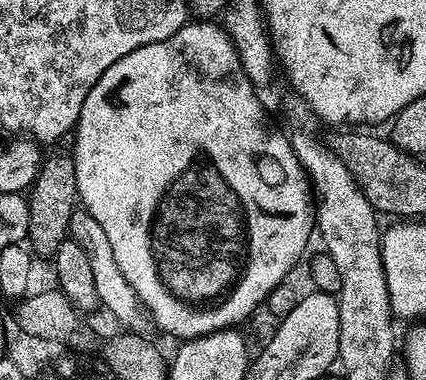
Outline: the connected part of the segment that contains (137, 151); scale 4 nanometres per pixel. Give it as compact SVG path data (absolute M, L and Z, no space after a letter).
M189 21L178 29L178 33L174 33L162 41L154 41L150 45L142 45L138 49L134 49L134 53L126 53L126 57L114 61L114 65L110 65L110 69L106 69L106 73L102 73L102 77L98 77L94 89L90 89L90 93L82 105L82 113L78 117L74 128L74 136L76 135L74 158L76 161L76 176L78 177L76 193L79 202L82 204L83 210L88 211L90 217L94 217L94 221L98 221L98 225L102 225L103 231L106 232L106 238L109 239L110 245L114 248L114 258L118 261L118 269L122 269L122 277L126 277L126 281L130 281L134 293L138 293L140 304L148 312L151 322L155 326L157 323L166 334L173 335L176 341L187 341L189 339L197 339L203 335L209 335L215 331L226 331L240 325L236 323L242 322L243 319L250 318L255 313L256 306L291 273L292 266L299 261L300 254L303 253L304 246L308 243L308 234L313 234L314 231L314 195L310 190L308 174L304 172L304 166L298 161L287 134L283 130L280 132L268 120L268 115L264 112L264 107L260 104L260 99L256 96L256 93L258 93L257 88L247 79L247 73L244 71L242 64L240 64L240 57L238 52L236 52L235 45L232 43L232 37L225 28L216 21Z

